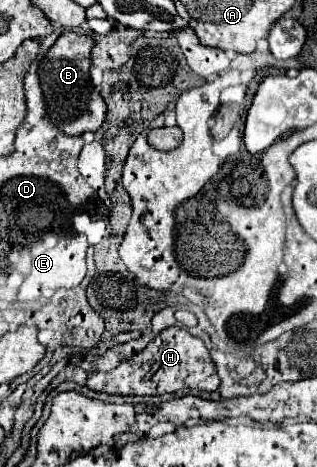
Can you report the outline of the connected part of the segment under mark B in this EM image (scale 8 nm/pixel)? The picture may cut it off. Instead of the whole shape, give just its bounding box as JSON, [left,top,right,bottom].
[38,31,106,135]

